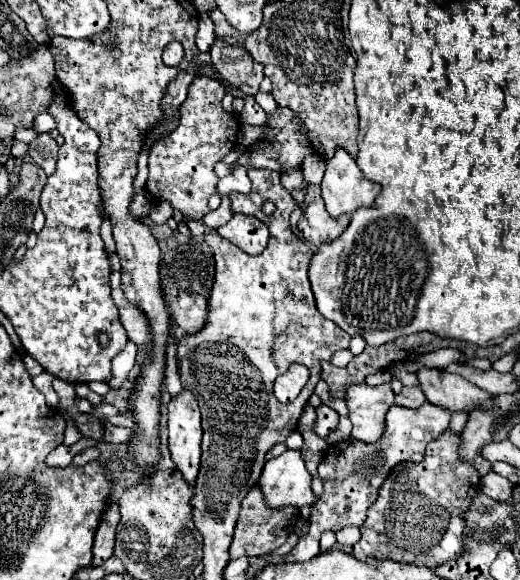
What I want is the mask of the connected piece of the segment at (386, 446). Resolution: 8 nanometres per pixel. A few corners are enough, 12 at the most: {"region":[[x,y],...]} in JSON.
{"region":[[393,405],[379,441],[331,445],[309,533],[285,563],[319,555],[323,531],[361,527],[397,465],[419,463],[451,413]]}

